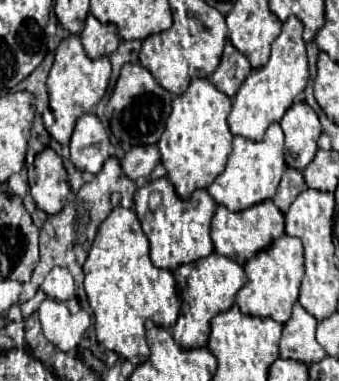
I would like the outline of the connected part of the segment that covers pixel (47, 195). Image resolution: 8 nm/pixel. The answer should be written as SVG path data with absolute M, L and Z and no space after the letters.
M47 147L35 157L33 167L29 167L29 187L37 209L47 215L55 215L65 207L71 187L63 161L53 149Z

